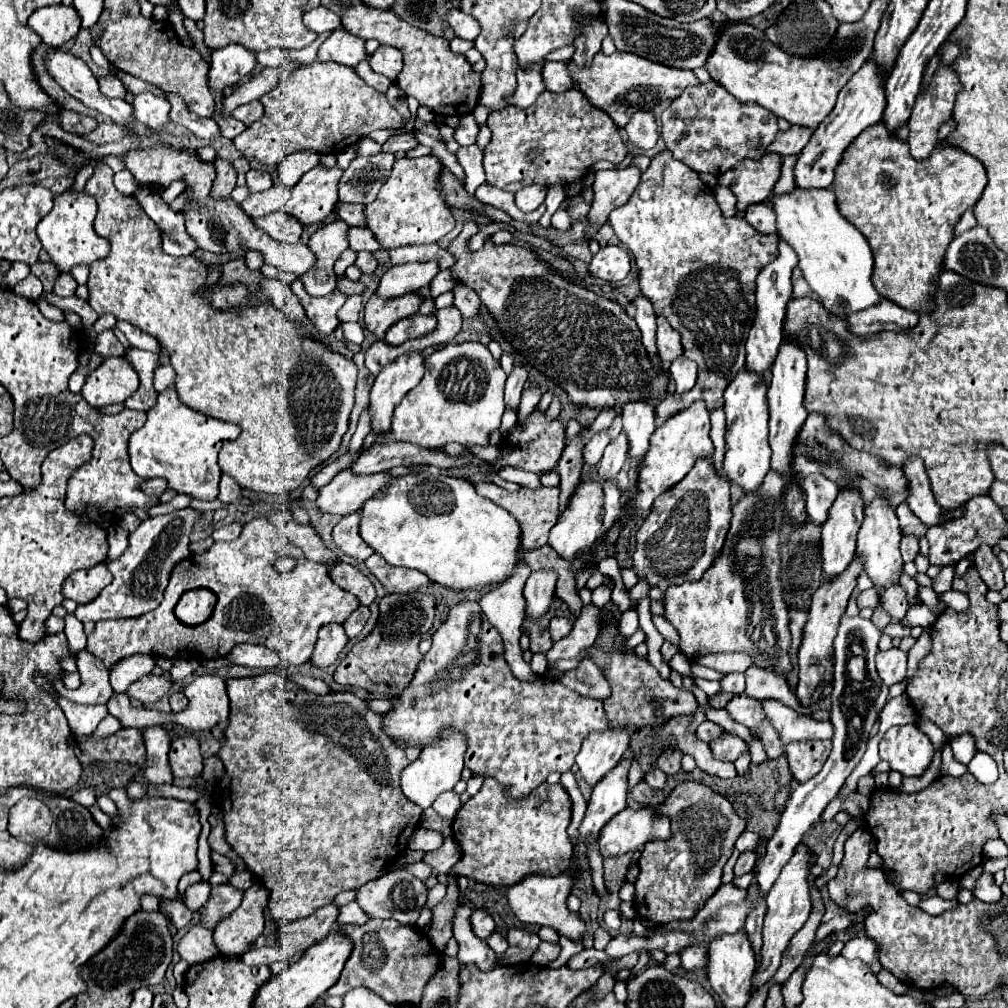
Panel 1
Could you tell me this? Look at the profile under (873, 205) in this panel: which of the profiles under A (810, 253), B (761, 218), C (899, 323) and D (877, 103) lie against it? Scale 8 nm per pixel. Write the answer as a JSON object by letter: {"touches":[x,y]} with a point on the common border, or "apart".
{"A":{"touches":[864,238]},"B":"apart","C":{"touches":[900,305]},"D":{"touches":[847,149]}}

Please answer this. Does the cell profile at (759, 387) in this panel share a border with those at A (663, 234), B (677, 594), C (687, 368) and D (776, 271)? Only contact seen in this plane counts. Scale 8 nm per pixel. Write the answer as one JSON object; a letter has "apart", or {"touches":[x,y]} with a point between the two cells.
{"A":{"touches":[728,385]},"B":{"touches":[761,484]},"C":"apart","D":{"touches":[755,371]}}

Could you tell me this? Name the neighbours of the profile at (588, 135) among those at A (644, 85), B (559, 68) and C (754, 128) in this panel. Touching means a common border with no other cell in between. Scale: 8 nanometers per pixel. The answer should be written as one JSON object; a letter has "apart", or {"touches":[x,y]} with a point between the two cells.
{"A":{"touches":[595,106]},"B":{"touches":[558,92]},"C":"apart"}

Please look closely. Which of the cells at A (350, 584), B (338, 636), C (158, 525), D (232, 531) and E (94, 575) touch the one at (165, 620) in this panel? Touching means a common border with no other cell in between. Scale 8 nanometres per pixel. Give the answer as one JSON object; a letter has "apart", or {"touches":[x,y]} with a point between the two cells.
{"A":{"touches":[342,589]},"B":{"touches":[317,635]},"C":{"touches":[157,606]},"D":{"touches":[232,539]},"E":"apart"}

